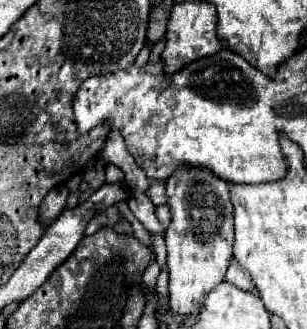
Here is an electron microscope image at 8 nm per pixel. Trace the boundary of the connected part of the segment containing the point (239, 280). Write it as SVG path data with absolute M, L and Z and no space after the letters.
M231 260L231 264L229 264L229 270L227 270L225 280L229 280L231 284L235 284L235 286L241 288L241 290L249 290L249 292L255 292L255 296L259 296L257 286L251 282L251 276L249 276L237 262L233 262L233 260Z

